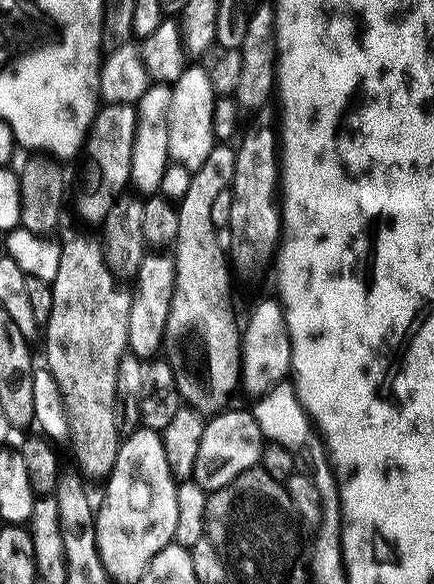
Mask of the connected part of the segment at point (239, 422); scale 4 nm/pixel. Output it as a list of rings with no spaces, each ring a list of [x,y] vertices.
[[[224,409],[208,417],[201,432],[193,481],[208,492],[221,489],[237,476],[241,476],[241,472],[245,472],[249,467],[260,465],[265,439],[259,431],[254,413],[250,409],[231,409]]]

